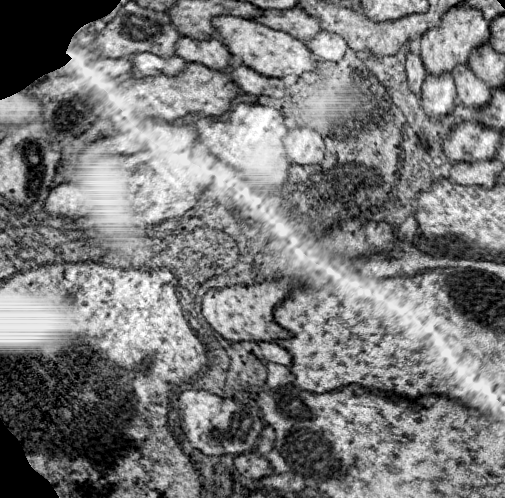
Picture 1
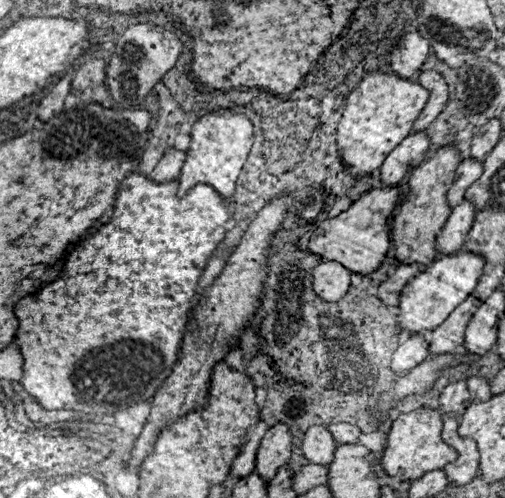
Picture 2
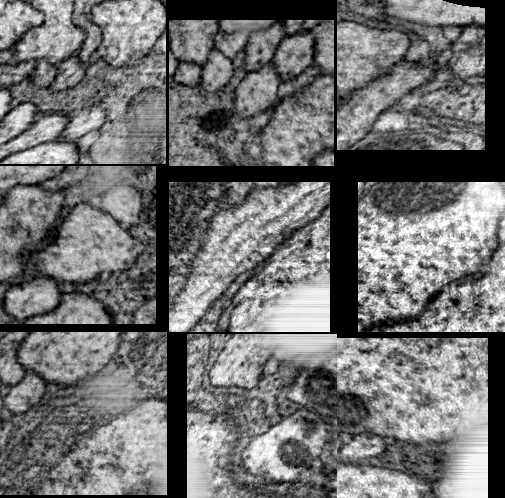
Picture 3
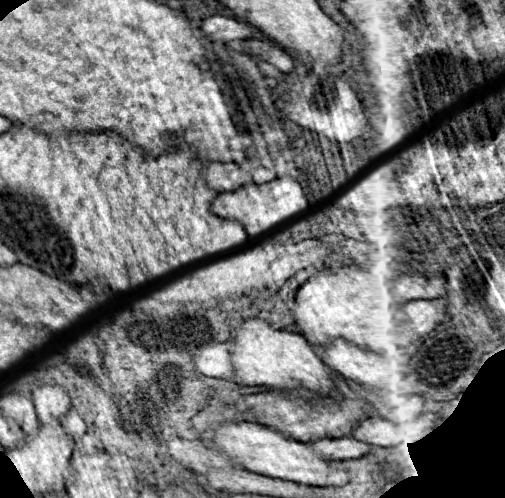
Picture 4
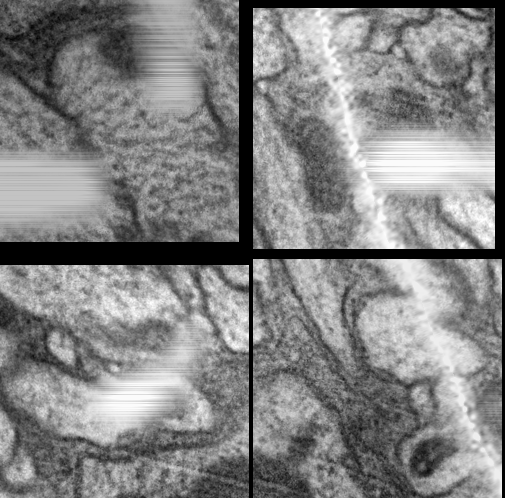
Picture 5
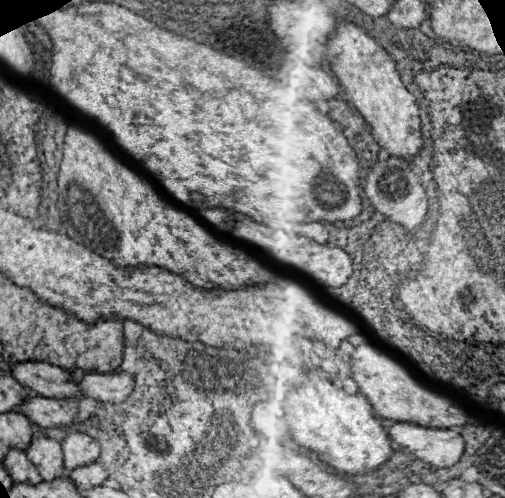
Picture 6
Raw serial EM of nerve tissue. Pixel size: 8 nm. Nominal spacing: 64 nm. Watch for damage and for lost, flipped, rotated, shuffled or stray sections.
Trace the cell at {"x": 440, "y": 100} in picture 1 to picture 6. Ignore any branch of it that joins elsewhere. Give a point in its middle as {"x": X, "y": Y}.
{"x": 79, "y": 449}

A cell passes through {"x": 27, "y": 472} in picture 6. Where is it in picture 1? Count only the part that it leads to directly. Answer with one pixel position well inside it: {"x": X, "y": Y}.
{"x": 485, "y": 61}

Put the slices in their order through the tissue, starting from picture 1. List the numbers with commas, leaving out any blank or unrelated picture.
1, 2, 3, 4, 5, 6

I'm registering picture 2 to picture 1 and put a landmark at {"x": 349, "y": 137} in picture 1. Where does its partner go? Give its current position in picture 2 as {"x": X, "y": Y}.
{"x": 317, "y": 333}

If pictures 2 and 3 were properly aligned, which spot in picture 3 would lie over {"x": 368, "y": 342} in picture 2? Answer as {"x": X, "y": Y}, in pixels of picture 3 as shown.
{"x": 125, "y": 138}

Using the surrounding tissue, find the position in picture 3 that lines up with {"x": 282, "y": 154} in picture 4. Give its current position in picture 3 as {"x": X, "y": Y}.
{"x": 272, "y": 391}

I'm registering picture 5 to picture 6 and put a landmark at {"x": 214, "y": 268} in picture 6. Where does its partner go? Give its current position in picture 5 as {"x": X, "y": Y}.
{"x": 231, "y": 163}

